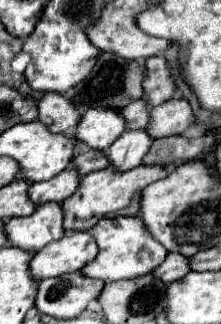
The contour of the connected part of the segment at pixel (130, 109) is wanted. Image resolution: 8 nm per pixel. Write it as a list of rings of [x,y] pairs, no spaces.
[[[135,100],[127,108],[123,108],[121,114],[127,118],[127,130],[145,128],[149,124],[149,112],[151,108],[149,104],[145,104],[145,100]]]

